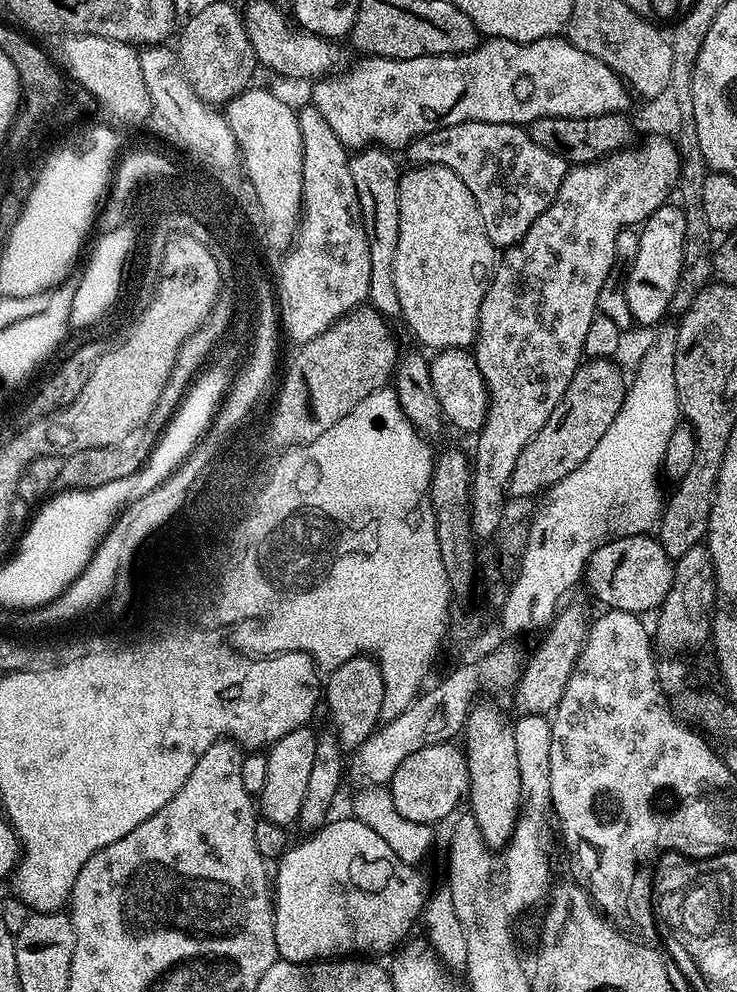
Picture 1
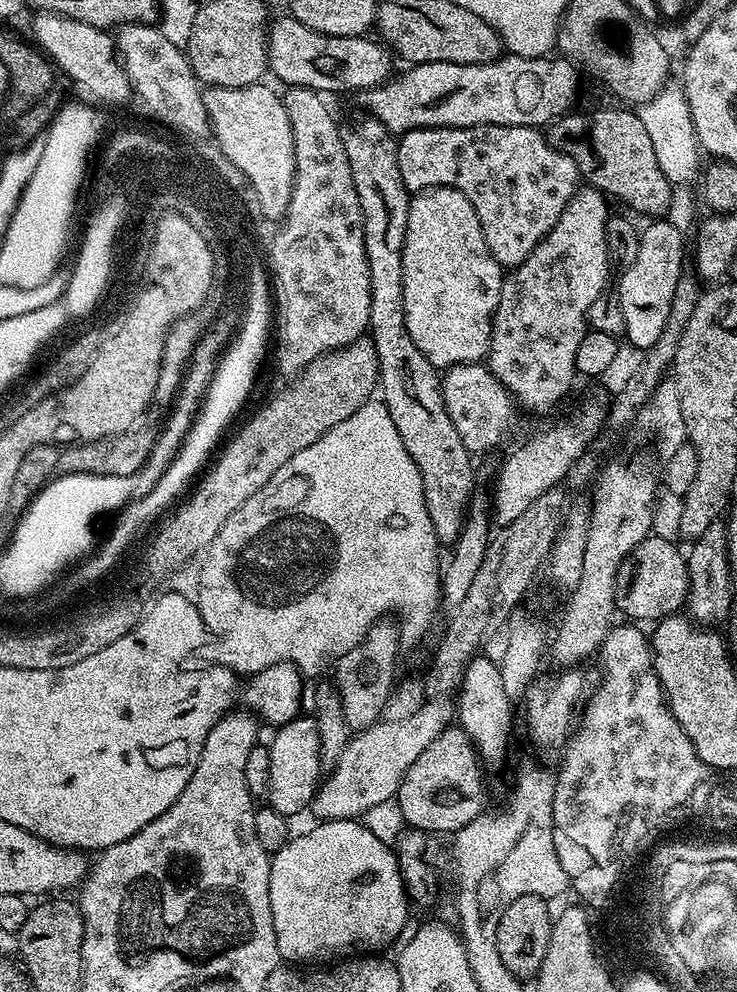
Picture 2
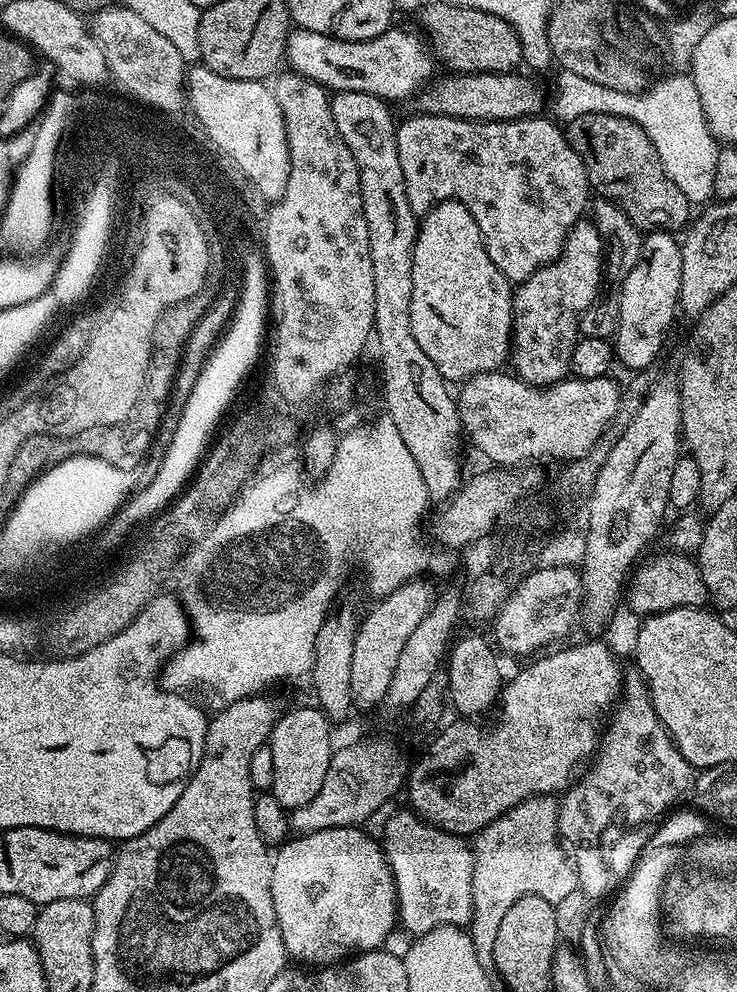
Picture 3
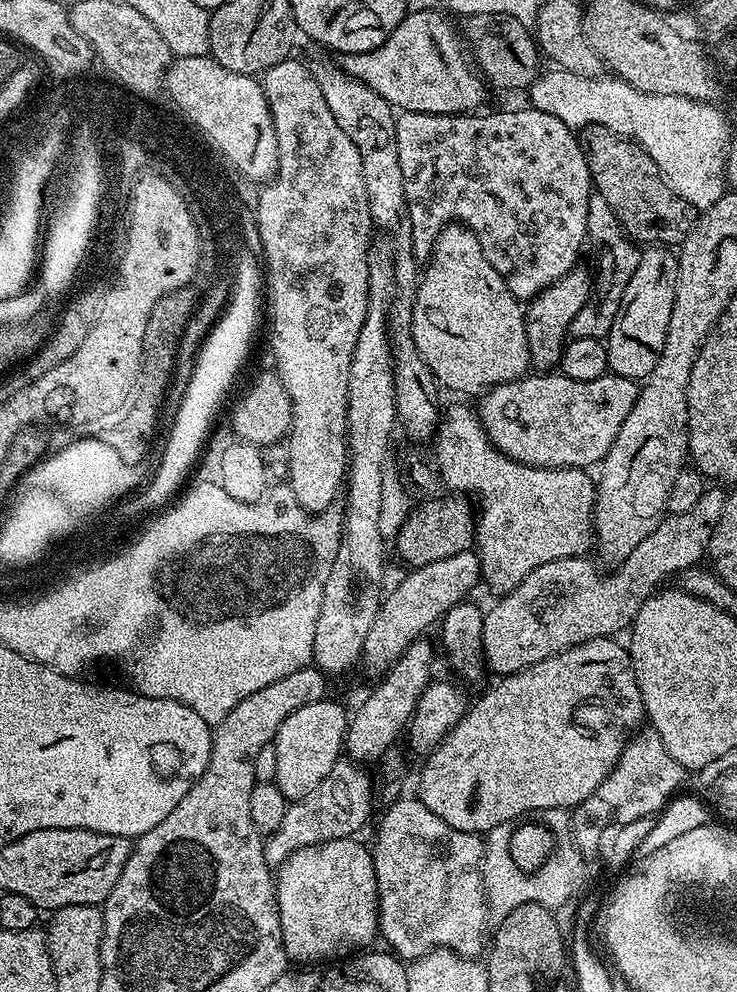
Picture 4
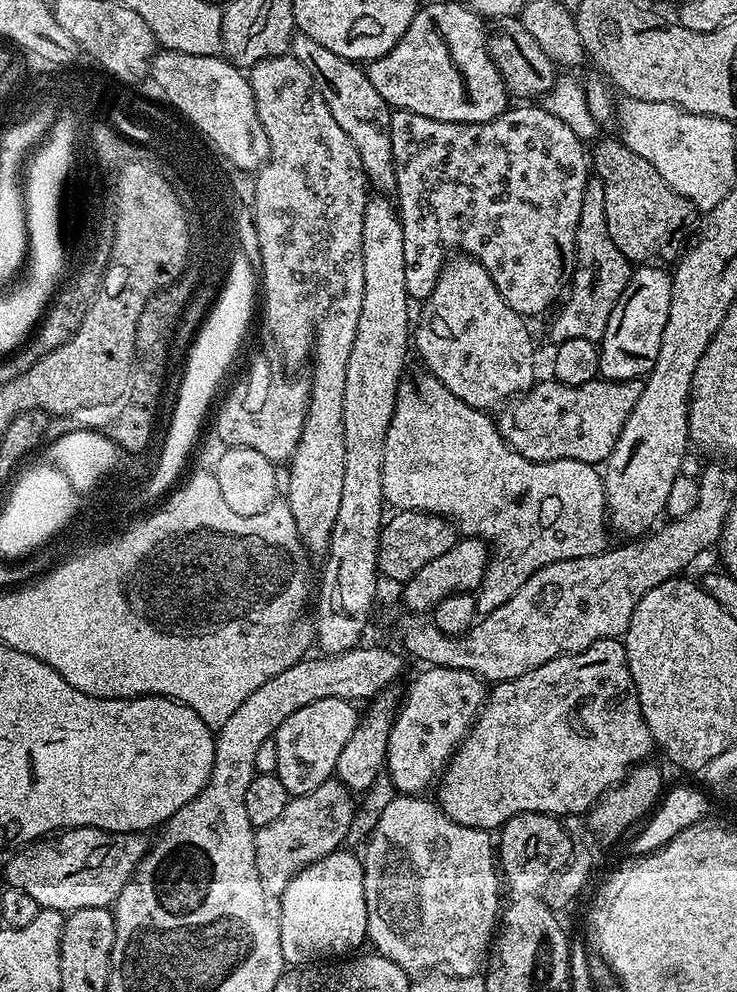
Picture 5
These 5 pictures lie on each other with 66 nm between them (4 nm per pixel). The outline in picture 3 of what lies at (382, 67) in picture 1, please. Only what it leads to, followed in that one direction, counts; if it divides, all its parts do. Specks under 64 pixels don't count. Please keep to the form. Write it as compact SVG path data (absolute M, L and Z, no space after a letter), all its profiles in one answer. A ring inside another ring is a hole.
M519 71L448 74L443 81L437 79L428 89L419 93L419 111L429 116L457 116L463 120L517 120L523 116L543 113L546 108L546 88L544 92L543 86L534 77L520 75Z

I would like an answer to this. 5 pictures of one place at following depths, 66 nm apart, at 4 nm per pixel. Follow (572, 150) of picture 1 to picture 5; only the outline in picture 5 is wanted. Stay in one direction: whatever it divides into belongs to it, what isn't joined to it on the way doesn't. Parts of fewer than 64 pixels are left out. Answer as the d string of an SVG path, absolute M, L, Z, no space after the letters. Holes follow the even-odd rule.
M598 140L595 141L596 149L590 152L590 168L604 181L606 224L614 246L618 246L626 259L636 266L675 261L685 247L688 231L691 228L693 231L697 223L698 209L685 196L675 192L646 158L634 154L623 140Z

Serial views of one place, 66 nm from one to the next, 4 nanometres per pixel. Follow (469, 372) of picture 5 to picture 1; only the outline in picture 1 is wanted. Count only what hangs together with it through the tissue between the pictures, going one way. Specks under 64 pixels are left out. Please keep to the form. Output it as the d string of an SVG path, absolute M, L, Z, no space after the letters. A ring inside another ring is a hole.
M425 164L423 166L412 166L401 175L400 189L398 190L398 250L394 254L394 286L392 289L396 292L396 303L398 305L399 315L404 315L404 320L408 323L410 331L416 335L416 340L420 344L425 344L431 350L443 350L445 348L463 348L471 349L476 343L476 327L478 326L478 314L482 302L486 298L486 290L492 285L492 276L496 272L496 262L498 259L498 249L495 244L490 242L486 234L486 226L478 214L478 206L474 202L474 194L466 190L466 182L454 174L454 170L443 168L437 164Z

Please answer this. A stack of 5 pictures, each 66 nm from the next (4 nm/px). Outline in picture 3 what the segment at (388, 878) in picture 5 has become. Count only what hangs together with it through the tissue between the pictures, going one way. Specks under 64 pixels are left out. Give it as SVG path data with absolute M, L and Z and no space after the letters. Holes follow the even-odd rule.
M396 810L384 827L382 847L396 888L400 928L418 937L443 924L471 925L473 849L467 839L437 828L411 810Z

